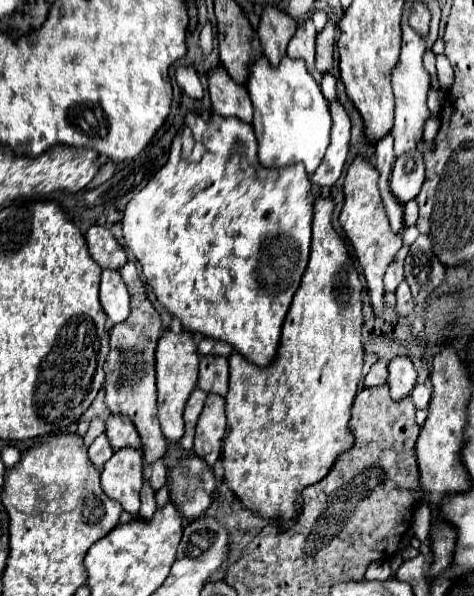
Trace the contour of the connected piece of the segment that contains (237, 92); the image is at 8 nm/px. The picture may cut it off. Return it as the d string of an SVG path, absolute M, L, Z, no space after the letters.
M220 66L208 78L212 108L220 116L236 116L242 122L252 122L252 102L248 90L236 84Z

